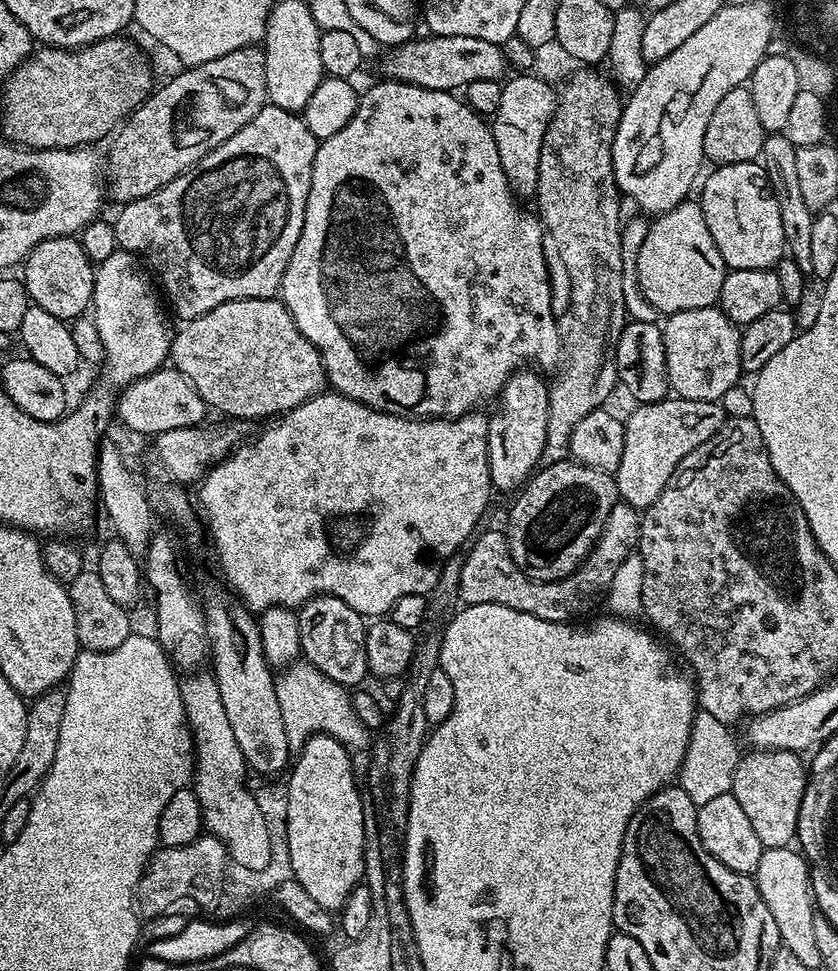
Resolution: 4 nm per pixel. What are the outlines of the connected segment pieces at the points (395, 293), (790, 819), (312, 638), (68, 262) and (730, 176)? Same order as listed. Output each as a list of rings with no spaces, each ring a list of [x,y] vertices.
[[[387,78],[381,80],[381,84],[376,84],[373,88],[366,89],[365,92],[363,89],[358,106],[354,110],[354,118],[350,118],[350,122],[346,122],[346,126],[342,126],[342,130],[338,130],[338,134],[319,141],[316,145],[314,170],[310,178],[310,194],[306,198],[302,234],[298,234],[298,246],[294,246],[294,254],[290,254],[290,262],[282,274],[278,296],[279,299],[283,300],[286,310],[290,310],[298,330],[302,330],[304,337],[320,351],[320,357],[324,363],[324,375],[331,391],[338,392],[354,402],[362,402],[374,410],[385,412],[391,416],[406,416],[409,418],[455,418],[464,416],[468,412],[477,411],[481,406],[484,406],[480,404],[486,403],[487,400],[495,401],[504,389],[505,382],[512,377],[513,372],[527,362],[532,362],[528,360],[536,359],[541,364],[541,366],[539,365],[541,369],[552,367],[552,369],[555,369],[561,363],[562,341],[560,327],[556,325],[556,316],[552,313],[552,287],[548,281],[548,263],[544,257],[544,238],[540,234],[524,236],[527,232],[537,231],[538,220],[535,215],[520,220],[520,208],[516,205],[518,203],[517,197],[508,185],[508,179],[502,170],[502,161],[498,158],[498,146],[494,146],[494,134],[489,121],[485,117],[474,111],[461,97],[459,100],[459,95],[414,86],[401,80],[389,80]]]
[[[766,748],[763,750],[749,751],[749,756],[741,755],[734,770],[732,796],[738,798],[742,811],[750,817],[750,826],[758,834],[758,842],[762,842],[764,848],[787,848],[796,839],[796,827],[798,826],[798,810],[802,803],[803,790],[807,786],[808,772],[805,761],[794,752]]]
[[[313,596],[298,609],[298,634],[303,659],[318,670],[322,670],[326,678],[345,686],[363,685],[360,683],[363,682],[364,676],[369,675],[365,631],[365,617],[350,606],[346,606],[342,598]]]
[[[57,236],[38,242],[38,246],[30,250],[22,265],[22,279],[29,301],[35,307],[70,322],[91,307],[95,269],[77,237]]]
[[[763,163],[721,164],[711,170],[713,172],[708,177],[703,177],[698,203],[702,214],[706,214],[710,238],[714,238],[718,254],[722,254],[724,267],[729,270],[775,269],[785,259],[786,249],[782,234],[782,214],[778,214],[776,194],[764,173]]]

